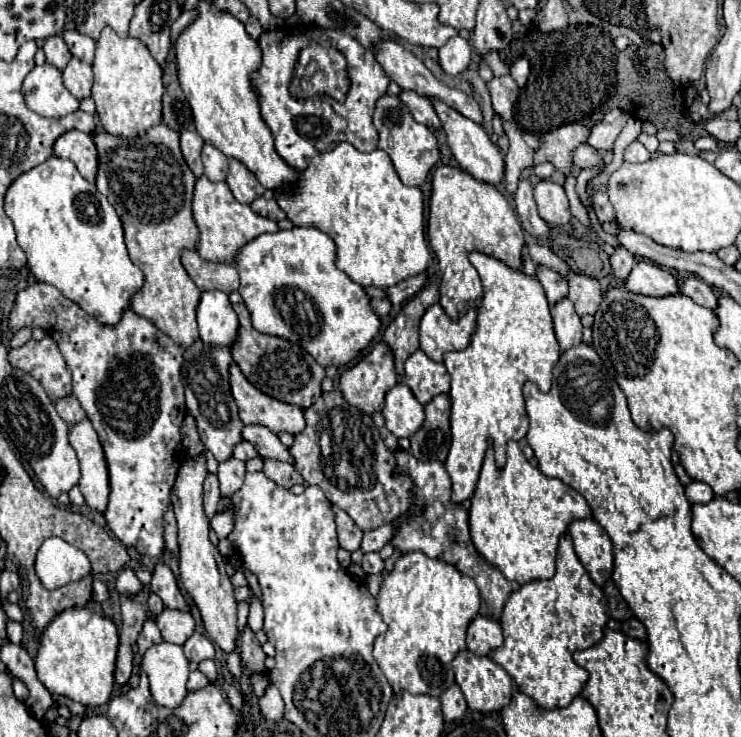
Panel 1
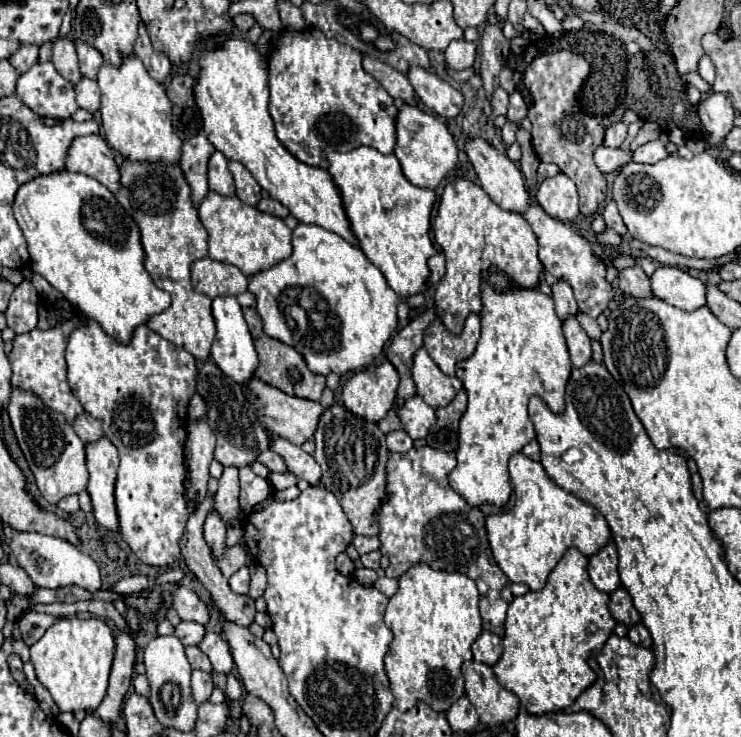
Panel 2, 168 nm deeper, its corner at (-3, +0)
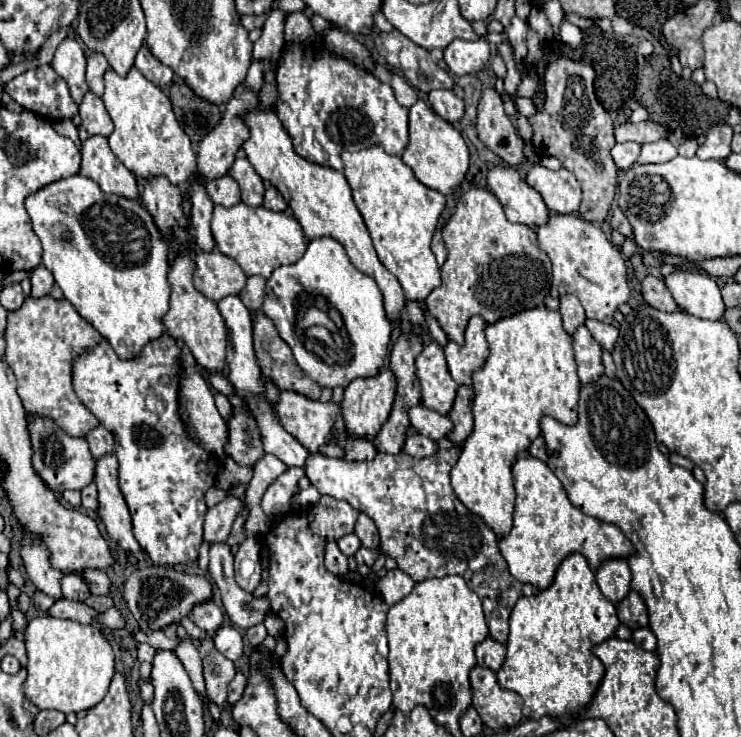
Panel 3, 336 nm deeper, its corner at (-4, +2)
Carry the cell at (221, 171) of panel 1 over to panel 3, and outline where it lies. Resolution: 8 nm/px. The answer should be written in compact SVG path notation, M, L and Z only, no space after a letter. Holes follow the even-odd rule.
M224 175L224 177L220 177L220 179L208 181L208 183L206 183L206 193L208 193L208 197L210 197L216 205L232 207L232 205L240 203L238 183L236 183L230 175Z

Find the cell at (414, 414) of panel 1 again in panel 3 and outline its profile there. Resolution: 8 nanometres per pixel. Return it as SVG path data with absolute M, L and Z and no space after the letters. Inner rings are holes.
M416 405L410 409L410 425L420 433L434 441L448 437L454 429L452 421L446 415L440 415L424 405Z

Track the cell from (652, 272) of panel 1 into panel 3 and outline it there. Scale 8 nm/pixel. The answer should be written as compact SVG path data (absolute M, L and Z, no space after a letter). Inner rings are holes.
M676 269L666 277L666 285L676 303L690 315L700 319L718 321L724 319L724 301L714 277L704 271Z

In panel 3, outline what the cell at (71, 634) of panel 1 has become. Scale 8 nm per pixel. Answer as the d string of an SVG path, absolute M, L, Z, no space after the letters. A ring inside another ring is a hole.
M48 615L36 617L24 629L24 643L28 653L24 695L38 709L56 709L68 715L86 711L104 699L114 677L114 651L96 627Z

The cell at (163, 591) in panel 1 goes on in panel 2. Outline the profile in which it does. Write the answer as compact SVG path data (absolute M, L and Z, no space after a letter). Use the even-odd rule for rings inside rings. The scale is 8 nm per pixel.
M177 585L173 589L173 609L179 613L183 621L197 621L201 625L207 625L209 621L209 609L207 605L189 589L183 585Z

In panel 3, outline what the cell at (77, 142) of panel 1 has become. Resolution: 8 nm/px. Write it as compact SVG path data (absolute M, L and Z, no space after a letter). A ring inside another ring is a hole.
M96 135L82 143L80 175L96 181L104 193L114 193L126 199L138 199L140 195L136 177L112 153L106 137Z

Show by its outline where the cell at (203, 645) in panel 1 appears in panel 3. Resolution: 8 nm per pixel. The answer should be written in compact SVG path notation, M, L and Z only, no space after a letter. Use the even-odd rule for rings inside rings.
M226 625L226 627L220 627L216 633L214 633L214 645L216 649L228 657L230 661L236 661L244 649L242 649L242 635L236 627L232 625Z

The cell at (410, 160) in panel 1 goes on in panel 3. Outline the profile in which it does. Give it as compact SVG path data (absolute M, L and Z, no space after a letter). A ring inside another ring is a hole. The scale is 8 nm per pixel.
M422 99L410 107L410 143L402 155L402 161L412 167L416 179L430 187L440 191L442 195L452 195L458 185L464 181L470 153L464 137L458 129L454 129L448 121L438 117Z

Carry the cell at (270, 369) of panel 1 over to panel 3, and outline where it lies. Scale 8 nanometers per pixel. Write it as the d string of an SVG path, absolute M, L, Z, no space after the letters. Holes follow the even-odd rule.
M254 313L254 351L258 365L278 389L294 391L308 399L320 397L320 387L306 377L292 357L290 347L280 339L274 323L264 313Z

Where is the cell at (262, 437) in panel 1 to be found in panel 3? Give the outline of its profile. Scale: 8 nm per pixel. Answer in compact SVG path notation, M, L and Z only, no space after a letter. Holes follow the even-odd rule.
M440 449L436 457L414 459L408 457L404 451L400 455L376 453L370 461L346 461L346 459L332 459L324 455L308 455L306 461L306 475L310 483L322 493L342 501L348 501L356 511L366 513L372 517L380 531L380 551L388 557L396 559L398 569L410 575L414 581L424 581L432 577L446 577L446 575L460 575L468 583L468 587L484 601L484 615L490 627L490 637L500 641L502 645L508 639L508 617L522 597L522 583L514 579L508 571L508 565L500 553L498 537L494 531L474 513L470 513L454 495L450 485L450 471L460 457L460 449Z

